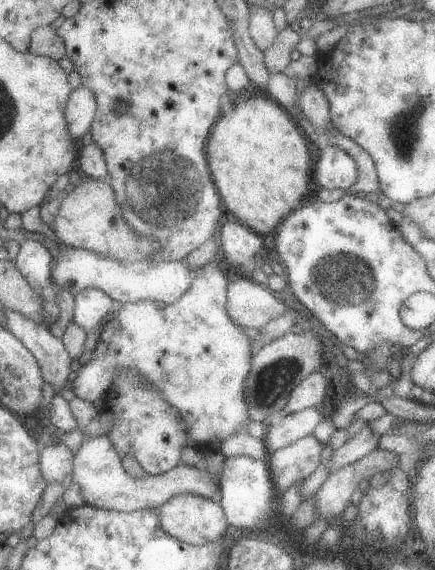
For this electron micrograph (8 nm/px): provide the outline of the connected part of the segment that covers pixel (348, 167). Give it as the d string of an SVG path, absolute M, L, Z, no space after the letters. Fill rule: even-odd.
M321 143L318 160L314 163L312 180L325 189L348 190L358 180L358 164L341 148Z

